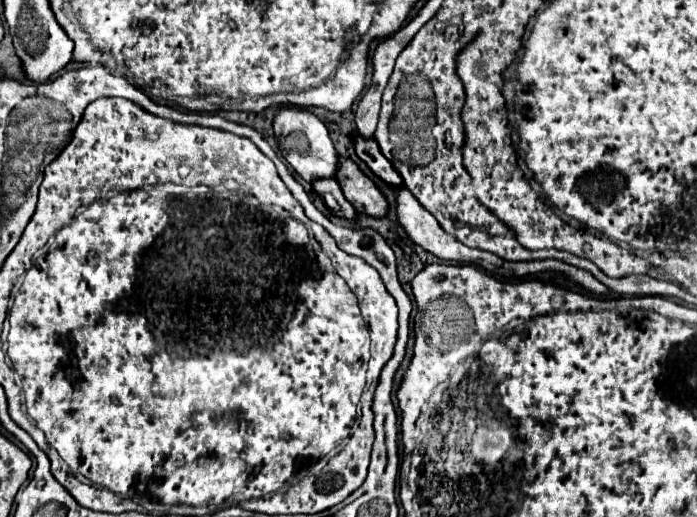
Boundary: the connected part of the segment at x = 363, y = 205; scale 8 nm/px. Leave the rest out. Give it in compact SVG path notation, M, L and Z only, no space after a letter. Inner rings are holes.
M338 157L338 173L336 181L340 183L344 197L354 205L358 213L366 213L372 217L382 217L386 215L386 199L378 191L378 187L368 179L358 165L352 159Z

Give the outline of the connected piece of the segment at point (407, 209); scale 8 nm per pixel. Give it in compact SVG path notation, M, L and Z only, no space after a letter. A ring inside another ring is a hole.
M400 185L396 189L396 217L398 217L398 223L400 227L406 231L406 235L410 237L412 243L416 243L418 247L426 249L428 253L436 255L438 259L446 259L446 261L458 261L458 263L470 263L470 265L476 265L476 267L482 267L490 273L502 273L502 275L508 275L508 273L514 273L518 277L524 277L524 275L530 275L530 273L540 273L540 271L560 271L564 273L566 277L570 277L572 281L580 283L582 287L586 287L588 291L592 293L598 293L598 295L604 295L608 293L608 287L602 285L600 281L596 281L588 271L582 271L582 269L576 269L576 267L570 267L566 263L560 263L560 261L534 261L534 263L508 263L508 261L502 261L500 257L494 257L492 253L486 253L486 251L480 251L480 249L470 249L466 245L462 245L460 241L454 241L454 237L450 237L440 225L438 221L426 211L422 209L422 205L418 205L418 201L414 201L412 193Z

